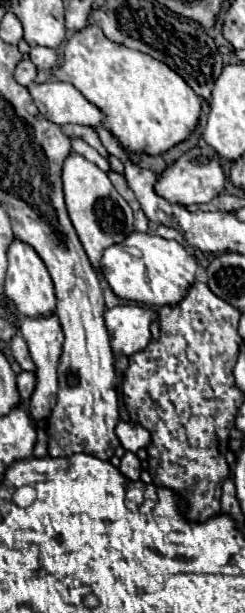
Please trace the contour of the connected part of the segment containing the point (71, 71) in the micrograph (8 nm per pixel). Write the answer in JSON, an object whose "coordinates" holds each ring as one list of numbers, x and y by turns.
{"coordinates":[[96,24,74,32,66,46,62,64,54,74,58,80,76,86,104,114,104,128,124,146,126,152,158,156,190,138,200,116,200,98,166,64,110,42]]}

